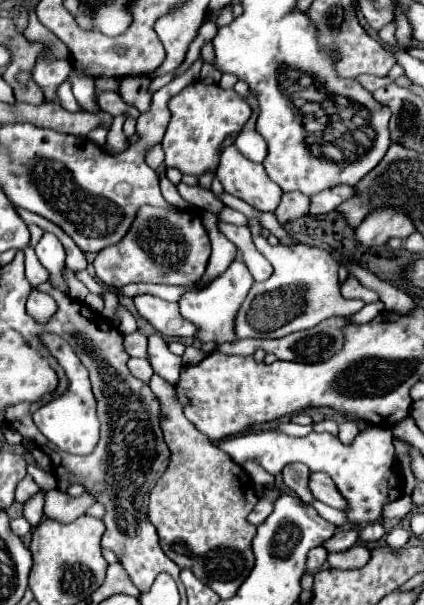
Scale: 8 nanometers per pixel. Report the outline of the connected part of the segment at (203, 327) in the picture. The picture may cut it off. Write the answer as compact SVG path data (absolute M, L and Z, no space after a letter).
M233 261L227 267L227 271L223 275L219 275L217 279L213 279L205 289L201 289L197 293L185 293L179 299L181 315L199 327L197 337L201 341L217 341L217 343L235 341L237 337L233 333L233 319L235 319L237 309L241 307L243 299L247 297L251 285L253 285L253 277L247 271L247 267L241 261Z

